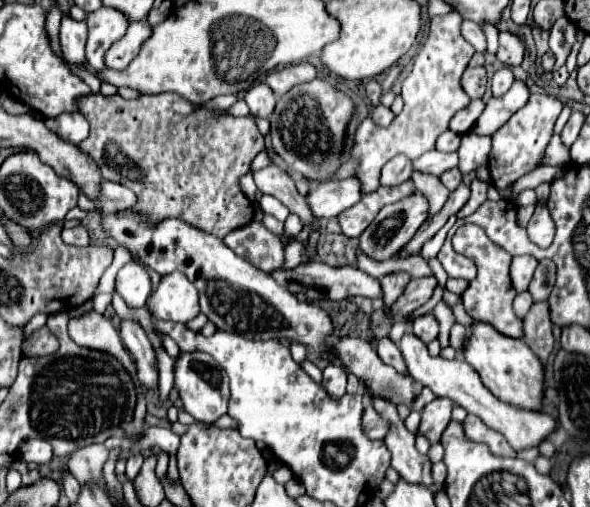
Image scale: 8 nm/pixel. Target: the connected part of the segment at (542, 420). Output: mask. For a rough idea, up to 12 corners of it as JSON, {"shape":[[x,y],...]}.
{"shape":[[404,334],[410,376],[502,432],[514,450],[556,426],[496,398],[462,358],[432,358]]}

